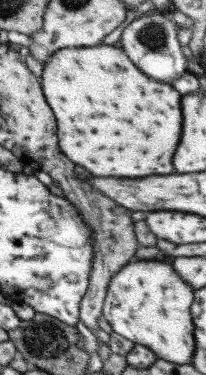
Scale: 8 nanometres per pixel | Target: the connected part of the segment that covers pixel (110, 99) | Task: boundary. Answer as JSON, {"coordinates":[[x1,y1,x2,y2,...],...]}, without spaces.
{"coordinates":[[100,44,56,51,44,67,42,89,58,121,62,153,94,177,148,177,174,173,172,157,182,133,182,95,168,83,152,81,126,57,121,47]]}

